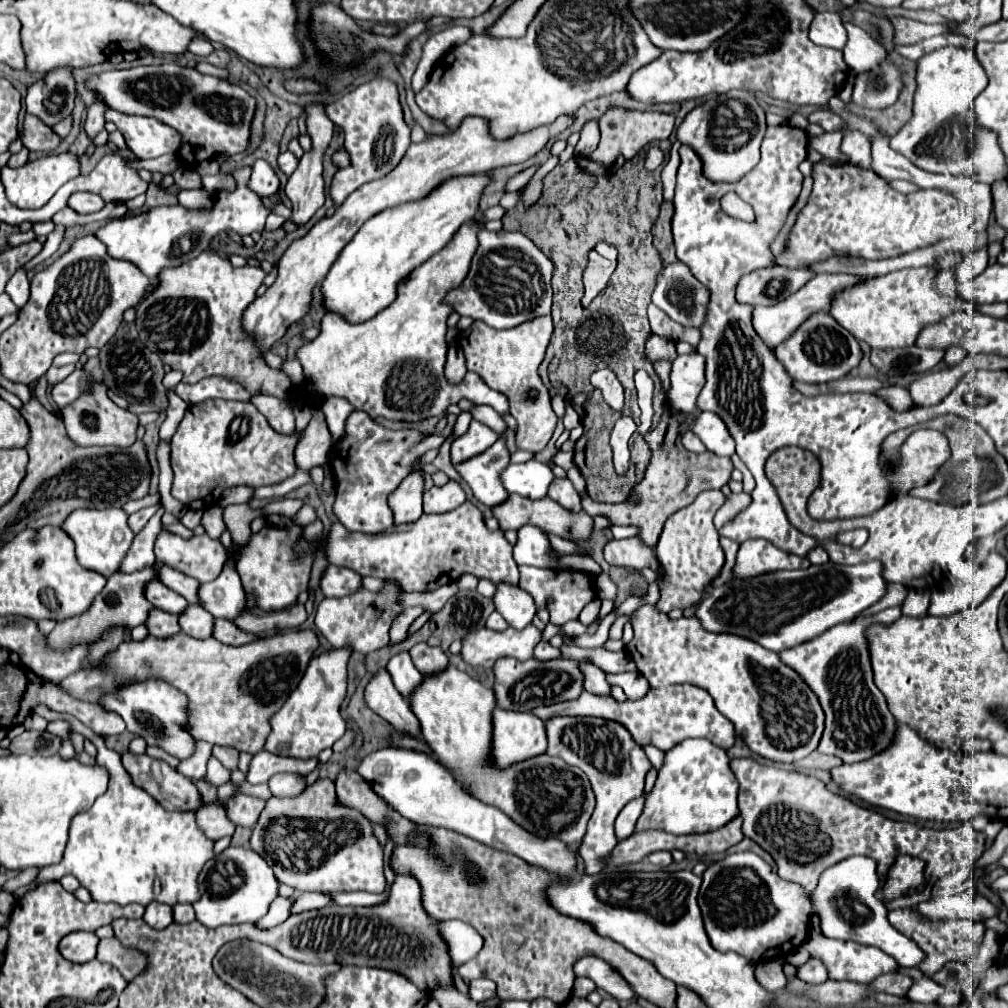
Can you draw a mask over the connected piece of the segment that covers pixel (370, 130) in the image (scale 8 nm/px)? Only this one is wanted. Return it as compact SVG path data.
M385 78L371 80L367 84L357 86L355 90L351 90L349 94L345 94L335 102L331 102L335 99L331 97L333 94L326 94L328 90L322 88L322 94L315 96L322 98L325 108L331 103L327 106L327 114L337 126L345 130L345 148L351 154L351 164L335 172L329 188L333 204L341 206L343 200L359 186L387 176L401 162L401 158L409 148L409 126L403 120L403 110L397 98L397 86L391 80Z

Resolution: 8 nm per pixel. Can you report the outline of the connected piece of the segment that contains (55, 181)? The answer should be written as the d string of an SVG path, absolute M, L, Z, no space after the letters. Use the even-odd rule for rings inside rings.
M67 152L67 154L49 154L43 158L31 160L27 164L23 164L21 168L5 166L1 170L1 182L5 186L5 192L7 192L7 198L11 204L15 204L19 208L41 208L51 200L51 196L59 190L59 186L63 186L77 174L79 174L77 156Z

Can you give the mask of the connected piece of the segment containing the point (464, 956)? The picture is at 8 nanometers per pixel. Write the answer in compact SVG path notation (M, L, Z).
M459 920L443 922L439 930L449 944L449 954L453 958L455 968L475 958L479 950L483 948L483 936L477 930L473 930L471 926L467 926L465 922L459 922Z

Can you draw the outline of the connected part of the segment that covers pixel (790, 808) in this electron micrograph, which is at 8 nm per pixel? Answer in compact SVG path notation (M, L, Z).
M733 758L729 766L739 782L743 834L775 858L781 878L801 884L807 892L815 888L819 874L827 866L853 854L873 858L883 878L887 878L887 866L891 866L895 854L915 854L927 862L929 880L945 878L957 868L973 866L985 850L985 834L977 834L971 822L945 830L921 828L911 822L889 820L879 812L857 806L827 790L827 786L813 776L765 766L751 758Z

